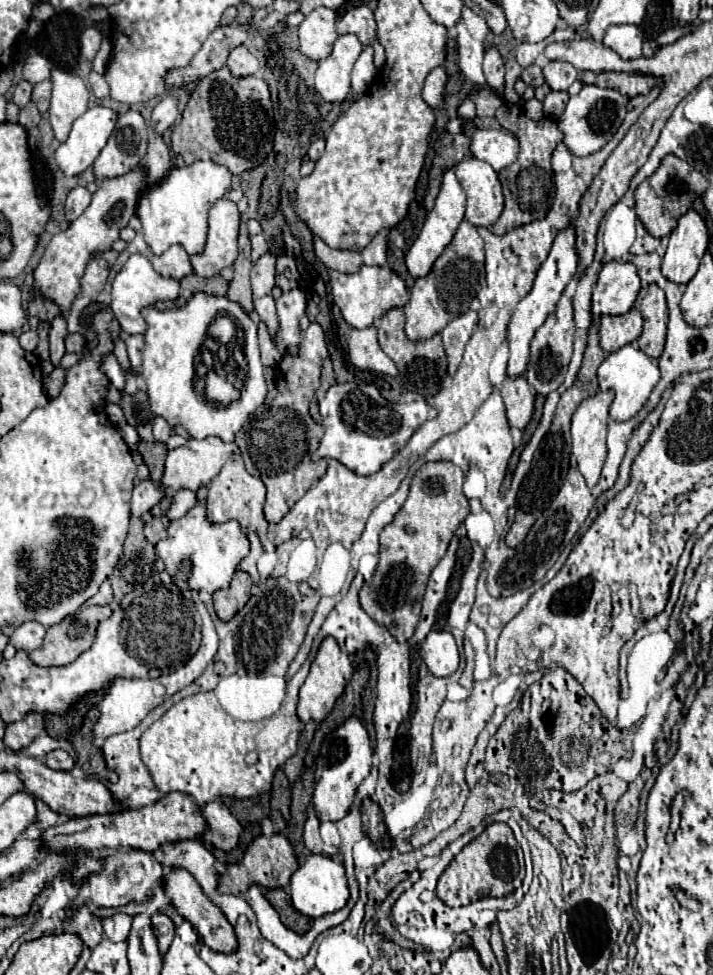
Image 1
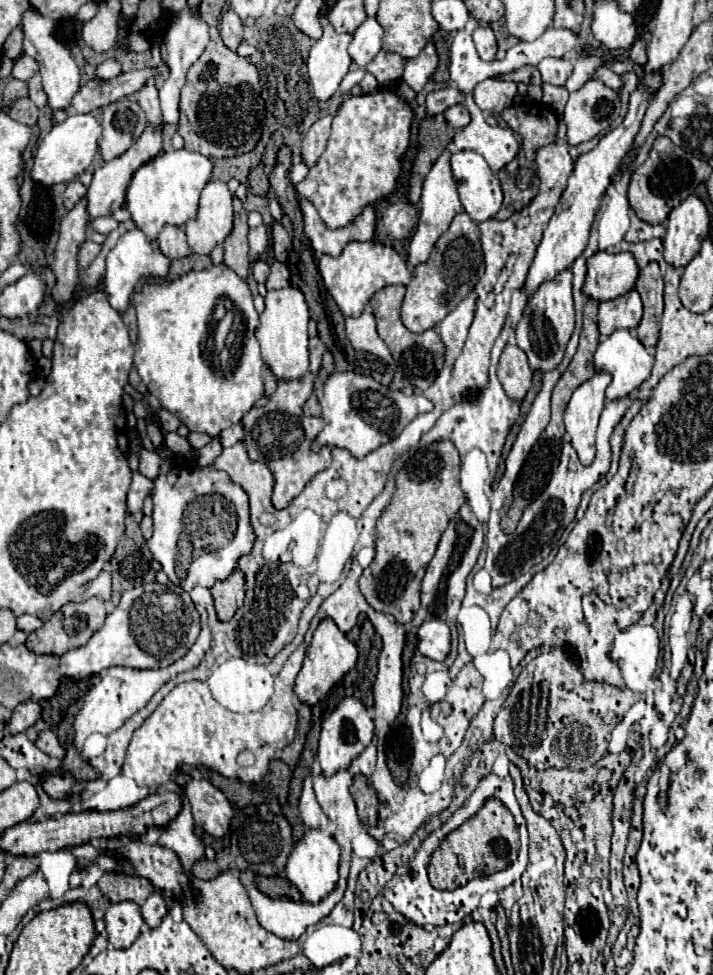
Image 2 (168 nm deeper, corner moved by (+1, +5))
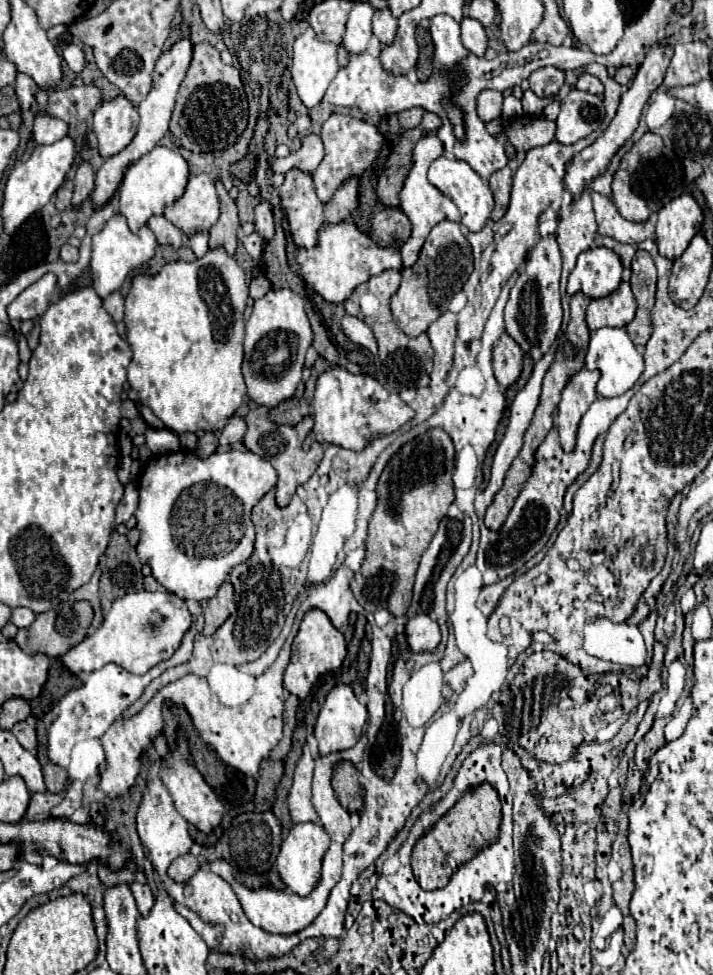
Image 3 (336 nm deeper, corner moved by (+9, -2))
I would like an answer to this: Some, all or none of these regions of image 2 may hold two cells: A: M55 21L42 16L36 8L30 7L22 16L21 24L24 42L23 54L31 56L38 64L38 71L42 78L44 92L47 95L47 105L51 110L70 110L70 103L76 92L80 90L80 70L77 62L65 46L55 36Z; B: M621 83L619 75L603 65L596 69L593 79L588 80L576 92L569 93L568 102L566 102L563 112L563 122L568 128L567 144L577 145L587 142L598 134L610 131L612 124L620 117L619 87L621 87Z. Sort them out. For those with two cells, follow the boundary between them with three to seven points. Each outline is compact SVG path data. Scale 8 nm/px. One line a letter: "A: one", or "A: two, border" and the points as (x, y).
A: one
B: two, border (593, 79), (597, 79), (618, 91)

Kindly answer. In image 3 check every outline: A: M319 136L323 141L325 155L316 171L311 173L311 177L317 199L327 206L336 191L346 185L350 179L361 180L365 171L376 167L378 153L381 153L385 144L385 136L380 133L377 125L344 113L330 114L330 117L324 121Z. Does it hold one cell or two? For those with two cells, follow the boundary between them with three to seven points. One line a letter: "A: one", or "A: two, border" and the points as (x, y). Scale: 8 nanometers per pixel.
A: one

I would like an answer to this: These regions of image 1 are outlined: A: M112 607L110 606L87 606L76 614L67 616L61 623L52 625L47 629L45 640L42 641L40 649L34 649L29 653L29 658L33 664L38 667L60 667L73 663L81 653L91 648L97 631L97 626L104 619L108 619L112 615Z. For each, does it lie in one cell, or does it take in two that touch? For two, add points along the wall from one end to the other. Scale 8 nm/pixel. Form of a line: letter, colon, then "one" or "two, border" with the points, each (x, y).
A: one

